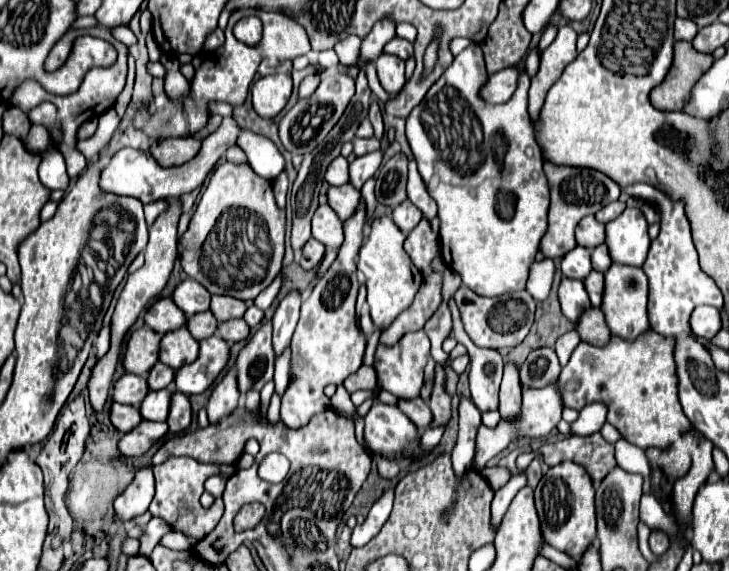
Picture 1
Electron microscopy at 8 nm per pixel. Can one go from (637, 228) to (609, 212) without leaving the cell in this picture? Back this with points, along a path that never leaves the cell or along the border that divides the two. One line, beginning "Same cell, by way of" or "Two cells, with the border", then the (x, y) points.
Two cells, with the border (605, 224), (609, 223), (609, 221), (613, 221), (613, 219), (616, 219), (627, 207)

